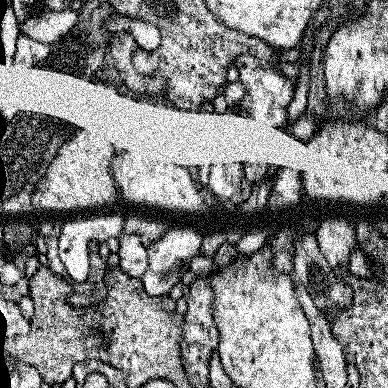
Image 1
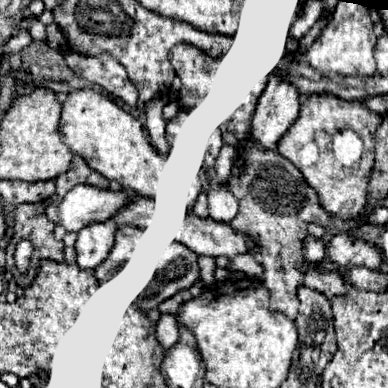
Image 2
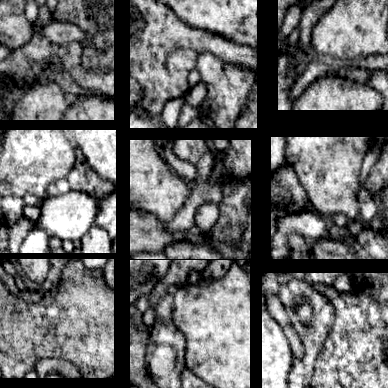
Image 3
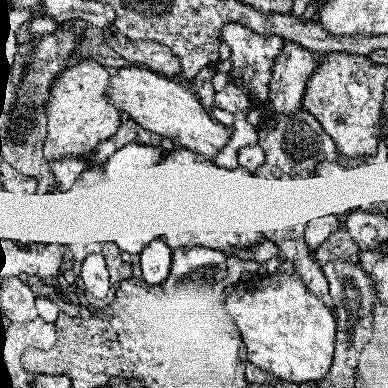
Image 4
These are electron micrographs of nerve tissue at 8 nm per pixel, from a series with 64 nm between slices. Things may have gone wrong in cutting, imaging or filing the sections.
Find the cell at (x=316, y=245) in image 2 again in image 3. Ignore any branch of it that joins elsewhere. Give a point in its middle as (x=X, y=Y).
(x=280, y=252)

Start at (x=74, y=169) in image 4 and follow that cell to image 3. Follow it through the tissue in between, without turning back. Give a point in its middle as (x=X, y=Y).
(x=13, y=207)

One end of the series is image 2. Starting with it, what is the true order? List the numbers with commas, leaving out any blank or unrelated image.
2, 4, 3, 1

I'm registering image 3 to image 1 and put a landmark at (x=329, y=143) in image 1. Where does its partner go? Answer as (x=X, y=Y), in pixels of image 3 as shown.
(x=317, y=101)

